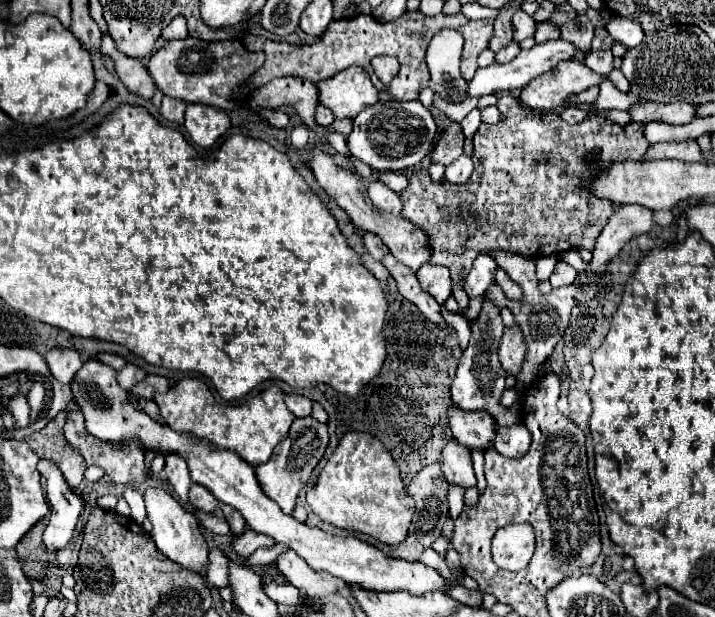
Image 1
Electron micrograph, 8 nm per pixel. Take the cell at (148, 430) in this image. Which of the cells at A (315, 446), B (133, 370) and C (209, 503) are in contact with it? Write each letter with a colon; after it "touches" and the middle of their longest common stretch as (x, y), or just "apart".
A: touches (267, 495)
B: touches (120, 384)
C: touches (209, 490)

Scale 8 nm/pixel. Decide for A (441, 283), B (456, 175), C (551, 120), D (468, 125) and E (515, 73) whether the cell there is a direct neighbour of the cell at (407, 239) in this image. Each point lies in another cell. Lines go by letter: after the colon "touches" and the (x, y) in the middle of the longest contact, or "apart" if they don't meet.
A: touches (420, 266)
B: apart
C: touches (422, 231)
D: apart
E: apart

